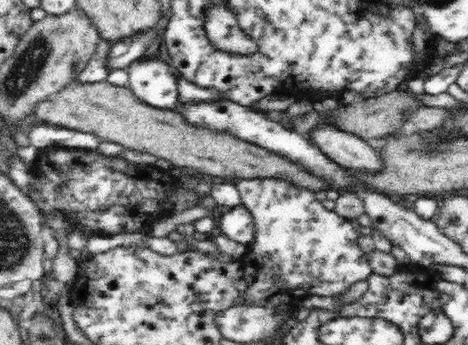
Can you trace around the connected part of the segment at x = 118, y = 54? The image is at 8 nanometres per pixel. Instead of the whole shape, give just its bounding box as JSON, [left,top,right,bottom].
[105,29,155,70]

